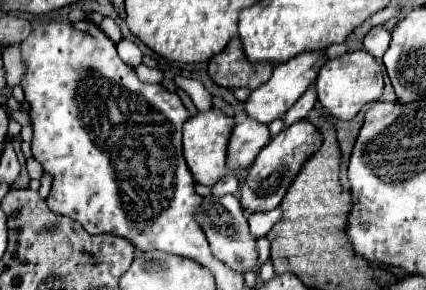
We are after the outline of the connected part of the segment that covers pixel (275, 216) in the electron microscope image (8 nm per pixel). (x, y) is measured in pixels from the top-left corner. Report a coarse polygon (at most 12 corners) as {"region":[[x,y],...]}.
{"region":[[281,206],[249,216],[257,238],[275,226],[283,216]]}

